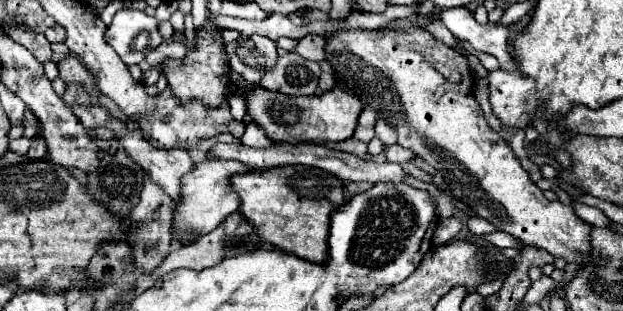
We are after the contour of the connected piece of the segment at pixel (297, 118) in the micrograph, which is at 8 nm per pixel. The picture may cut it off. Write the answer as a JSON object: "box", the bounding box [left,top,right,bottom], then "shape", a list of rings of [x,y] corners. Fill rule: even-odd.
{"box":[239,87,363,143],"shape":[[[257,87],[255,91],[243,91],[239,89],[241,93],[245,93],[245,99],[247,99],[247,113],[249,117],[265,129],[267,137],[271,137],[273,141],[289,141],[289,143],[295,143],[295,141],[345,141],[345,139],[351,139],[353,133],[355,133],[355,127],[357,127],[357,119],[359,119],[359,113],[363,109],[361,105],[361,99],[353,93],[347,93],[339,87],[333,87],[331,91],[325,91],[323,95],[311,95],[311,97],[289,97],[289,95],[283,95],[283,93],[273,93],[273,91],[267,91],[263,87]]]}

